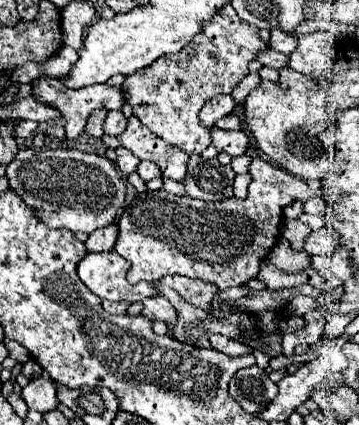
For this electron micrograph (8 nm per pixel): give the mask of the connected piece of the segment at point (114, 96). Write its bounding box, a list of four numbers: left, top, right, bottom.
[33,77,123,141]

